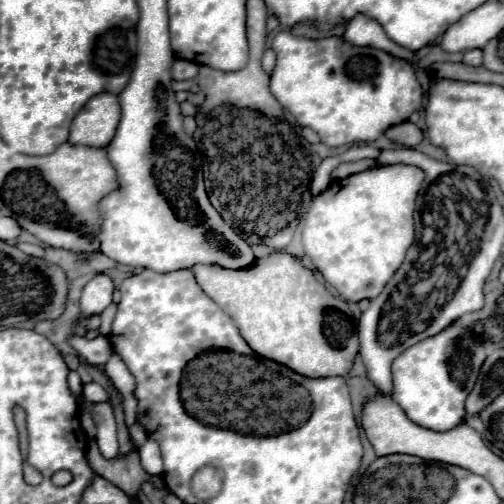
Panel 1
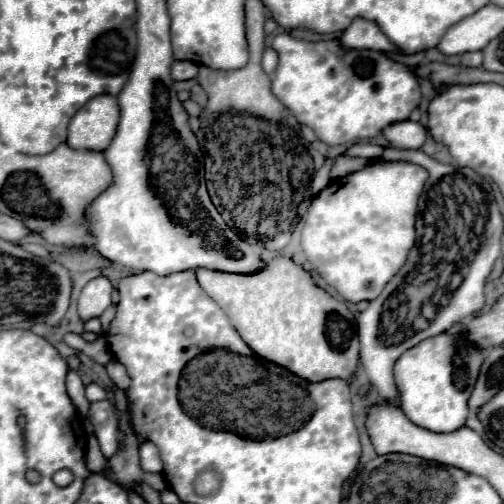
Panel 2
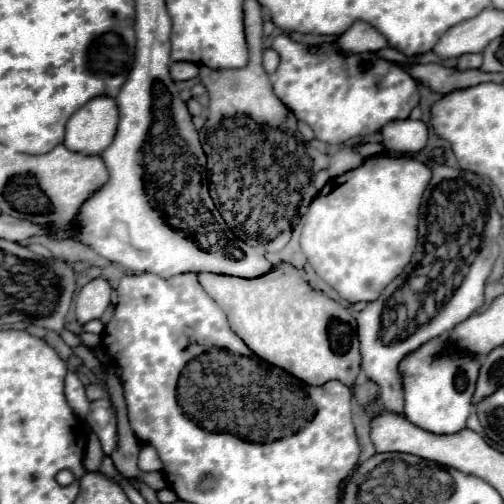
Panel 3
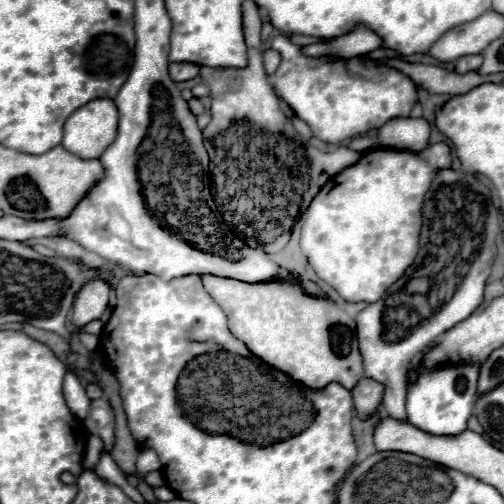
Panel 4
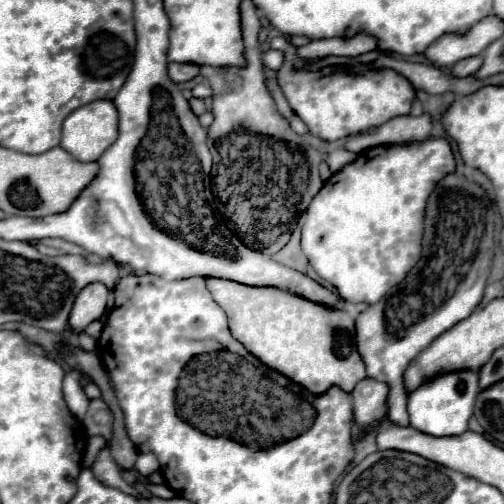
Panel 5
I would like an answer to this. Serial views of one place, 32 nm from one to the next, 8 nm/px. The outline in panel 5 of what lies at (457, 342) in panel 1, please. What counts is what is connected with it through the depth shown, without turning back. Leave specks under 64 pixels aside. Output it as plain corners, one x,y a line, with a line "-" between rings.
456,370
456,372
438,374
434,378
426,378
408,396
410,426
430,436
456,436
456,434
466,432
468,420
472,416
474,400
478,394
476,380
478,380
476,370

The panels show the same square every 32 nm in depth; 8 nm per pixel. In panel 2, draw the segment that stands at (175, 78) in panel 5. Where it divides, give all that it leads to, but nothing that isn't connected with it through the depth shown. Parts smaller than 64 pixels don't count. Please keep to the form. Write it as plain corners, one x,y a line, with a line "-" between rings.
176,60
172,64
172,78
174,80
190,80
190,78
196,78
196,74
198,74
198,66
188,60

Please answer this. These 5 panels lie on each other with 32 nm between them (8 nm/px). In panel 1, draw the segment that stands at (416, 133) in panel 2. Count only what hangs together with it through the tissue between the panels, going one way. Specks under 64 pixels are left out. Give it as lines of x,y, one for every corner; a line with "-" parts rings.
402,122
398,126
388,128
386,136
390,140
400,142
400,144
406,144
406,146
416,146
422,140
422,132
414,124
410,124
410,122

